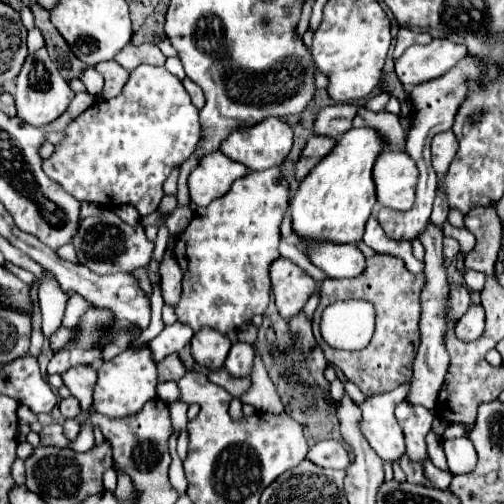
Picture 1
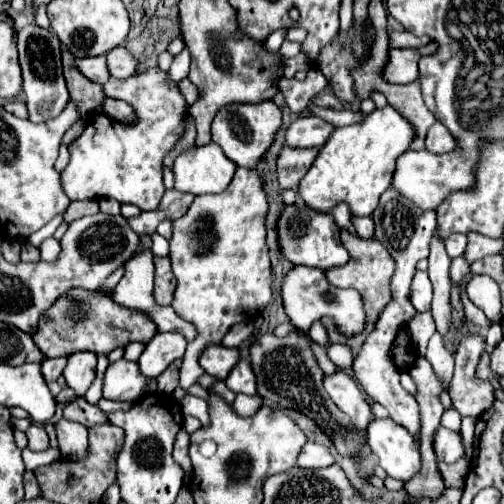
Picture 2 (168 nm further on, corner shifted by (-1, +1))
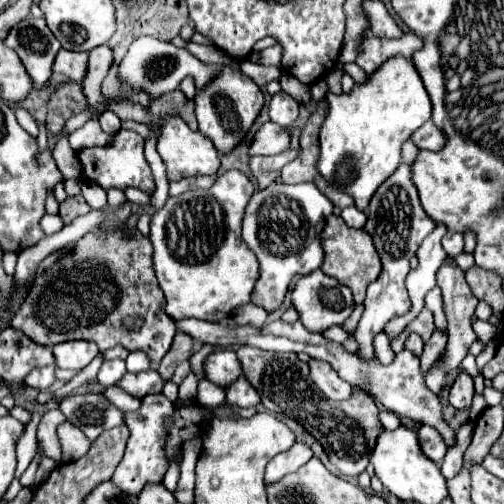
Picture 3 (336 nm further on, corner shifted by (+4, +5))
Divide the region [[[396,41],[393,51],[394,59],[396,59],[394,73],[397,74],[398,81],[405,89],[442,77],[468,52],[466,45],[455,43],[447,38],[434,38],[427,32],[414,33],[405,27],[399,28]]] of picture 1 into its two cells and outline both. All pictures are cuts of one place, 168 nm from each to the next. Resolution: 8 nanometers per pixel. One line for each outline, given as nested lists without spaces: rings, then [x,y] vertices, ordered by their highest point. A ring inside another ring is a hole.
[[[400,27],[397,32],[397,39],[393,51],[394,59],[399,59],[405,50],[411,48],[414,45],[427,45],[431,42],[434,37],[429,35],[427,32],[417,32],[411,31],[408,28]]]
[[[433,38],[427,45],[414,45],[395,60],[394,73],[405,89],[442,77],[465,55],[466,45],[447,38]]]

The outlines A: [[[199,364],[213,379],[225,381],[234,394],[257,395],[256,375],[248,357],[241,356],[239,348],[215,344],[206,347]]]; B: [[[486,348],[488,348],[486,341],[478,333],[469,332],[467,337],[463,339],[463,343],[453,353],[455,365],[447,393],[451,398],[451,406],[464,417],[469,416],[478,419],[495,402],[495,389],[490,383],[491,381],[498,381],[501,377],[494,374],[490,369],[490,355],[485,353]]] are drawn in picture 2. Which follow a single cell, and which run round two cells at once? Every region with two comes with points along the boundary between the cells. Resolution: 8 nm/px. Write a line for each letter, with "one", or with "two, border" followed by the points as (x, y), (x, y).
A: two, border (242, 356), (229, 371), (225, 380)
B: two, border (484, 352), (479, 358), (476, 374), (481, 379), (490, 381)

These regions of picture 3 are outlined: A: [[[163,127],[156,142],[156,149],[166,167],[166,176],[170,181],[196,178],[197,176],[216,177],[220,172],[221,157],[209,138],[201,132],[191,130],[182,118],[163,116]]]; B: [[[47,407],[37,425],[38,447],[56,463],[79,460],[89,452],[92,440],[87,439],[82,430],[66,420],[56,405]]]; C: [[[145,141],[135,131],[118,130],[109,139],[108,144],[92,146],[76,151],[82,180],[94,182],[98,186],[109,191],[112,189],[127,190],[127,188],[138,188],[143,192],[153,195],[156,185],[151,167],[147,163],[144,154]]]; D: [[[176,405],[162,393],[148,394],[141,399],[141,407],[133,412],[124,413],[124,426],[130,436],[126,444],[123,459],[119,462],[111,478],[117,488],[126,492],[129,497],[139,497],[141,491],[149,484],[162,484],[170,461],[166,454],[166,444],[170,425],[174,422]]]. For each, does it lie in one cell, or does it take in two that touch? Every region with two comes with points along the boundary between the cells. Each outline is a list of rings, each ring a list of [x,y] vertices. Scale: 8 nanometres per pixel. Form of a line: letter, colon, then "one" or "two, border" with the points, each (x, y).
A: one
B: two, border (65, 420), (55, 429), (60, 445), (61, 461)
C: one
D: one

